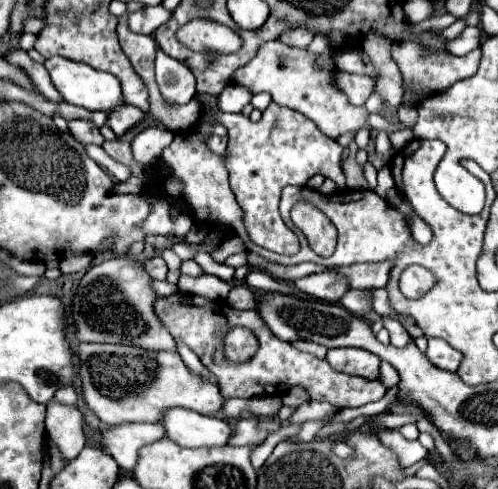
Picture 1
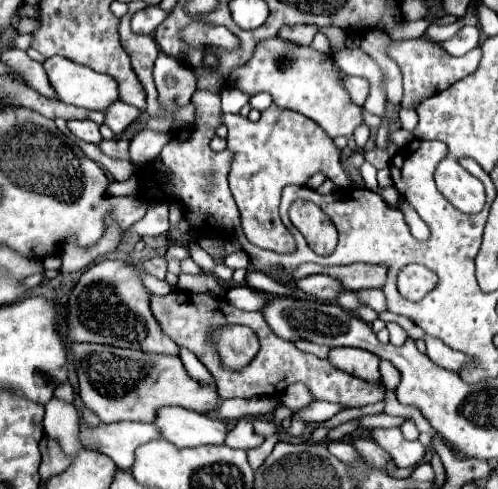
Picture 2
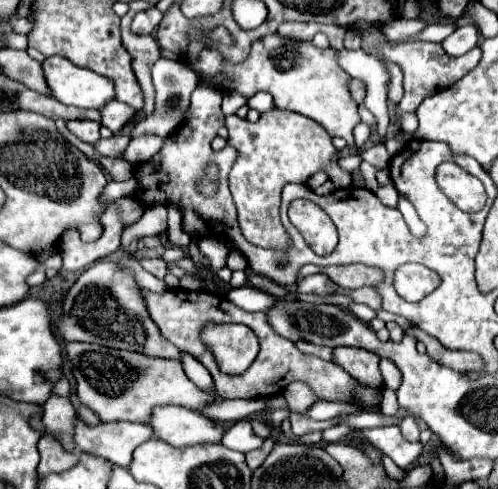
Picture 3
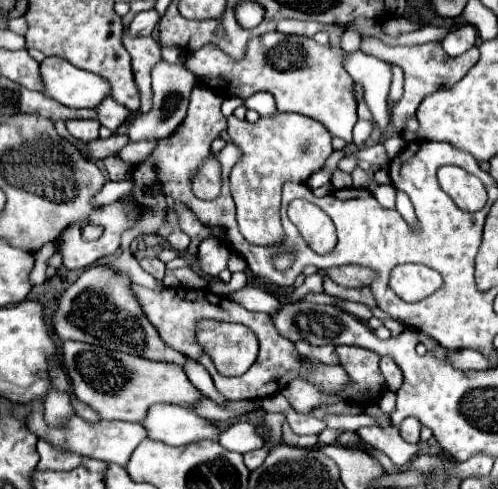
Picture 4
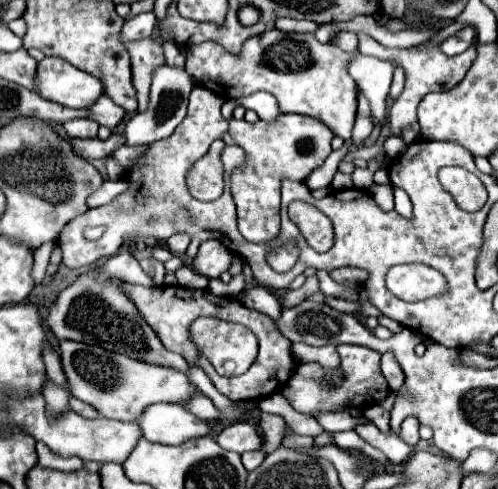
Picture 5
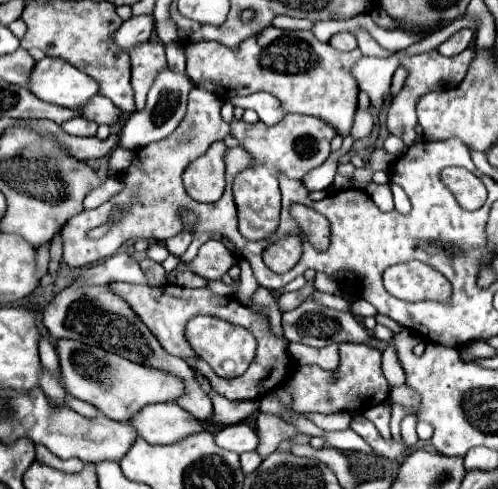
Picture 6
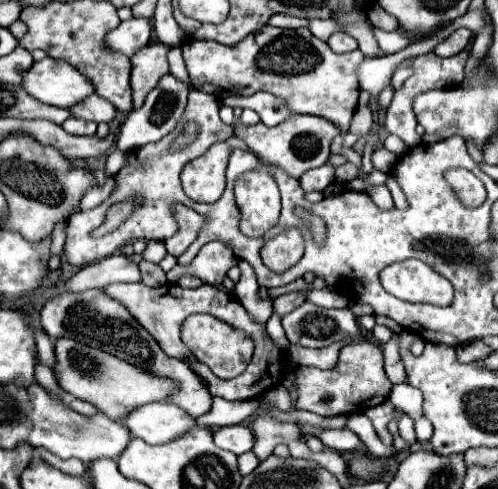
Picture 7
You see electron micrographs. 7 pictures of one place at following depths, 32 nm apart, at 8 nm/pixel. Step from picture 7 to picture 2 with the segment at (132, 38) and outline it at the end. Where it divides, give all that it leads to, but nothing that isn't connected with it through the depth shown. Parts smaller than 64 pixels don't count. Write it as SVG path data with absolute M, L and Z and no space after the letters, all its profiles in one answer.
M148 6L146 10L140 10L132 16L130 20L130 26L132 26L132 32L136 34L152 34L160 24L162 20L168 16L166 10L162 10L160 6Z

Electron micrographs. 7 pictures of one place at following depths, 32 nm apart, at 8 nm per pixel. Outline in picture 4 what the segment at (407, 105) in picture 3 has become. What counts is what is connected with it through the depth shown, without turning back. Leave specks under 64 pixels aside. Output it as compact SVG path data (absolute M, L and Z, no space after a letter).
M362 38L362 50L366 54L372 54L384 62L390 62L390 64L398 64L402 70L404 70L404 96L400 98L400 102L394 104L392 108L392 126L396 128L396 134L404 136L406 142L414 140L416 134L414 132L406 132L404 130L404 122L408 116L414 116L416 114L416 108L420 106L420 102L432 94L432 92L438 92L440 88L452 88L458 80L462 80L466 76L466 72L476 64L476 60L480 58L480 52L478 48L470 48L468 52L464 52L462 56L456 56L456 58L450 58L442 46L438 42L430 42L430 44L414 44L414 46L388 46L376 38Z

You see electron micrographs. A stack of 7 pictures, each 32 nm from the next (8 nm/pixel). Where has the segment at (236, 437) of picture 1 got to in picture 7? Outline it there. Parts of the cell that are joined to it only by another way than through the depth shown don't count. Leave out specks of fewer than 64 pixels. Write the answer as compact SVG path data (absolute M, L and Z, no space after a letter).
M236 424L236 426L224 426L220 430L214 432L214 444L222 450L230 450L234 454L244 454L248 450L252 450L254 444L254 436L252 430L244 424Z

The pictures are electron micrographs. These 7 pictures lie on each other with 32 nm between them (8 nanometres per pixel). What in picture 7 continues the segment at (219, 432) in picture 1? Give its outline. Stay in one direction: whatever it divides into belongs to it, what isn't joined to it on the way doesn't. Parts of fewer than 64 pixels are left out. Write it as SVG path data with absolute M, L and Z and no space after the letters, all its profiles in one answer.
M172 402L146 404L120 422L148 444L168 444L196 428L196 420Z

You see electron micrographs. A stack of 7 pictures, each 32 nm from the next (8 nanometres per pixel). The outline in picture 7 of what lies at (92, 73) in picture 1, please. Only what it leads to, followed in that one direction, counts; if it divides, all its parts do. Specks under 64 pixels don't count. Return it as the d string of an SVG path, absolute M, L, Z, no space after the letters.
M56 58L34 62L24 74L24 88L36 100L60 108L72 108L96 92L94 84L84 74Z

